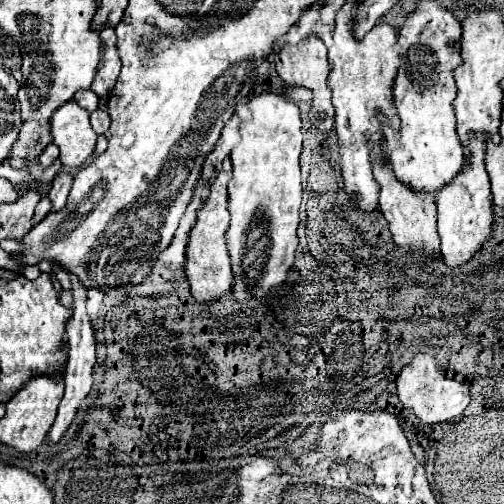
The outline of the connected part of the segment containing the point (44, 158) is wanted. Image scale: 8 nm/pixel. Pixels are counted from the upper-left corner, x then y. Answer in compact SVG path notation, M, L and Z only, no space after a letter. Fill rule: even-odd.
M50 143L39 157L43 169L51 165L59 157L59 153L58 147L55 144Z

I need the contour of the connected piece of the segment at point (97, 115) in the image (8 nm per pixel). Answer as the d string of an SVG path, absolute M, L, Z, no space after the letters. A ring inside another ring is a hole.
M97 109L97 111L91 113L91 127L93 127L93 131L95 131L97 135L103 135L103 133L109 129L109 125L111 125L111 119L109 119L107 111Z

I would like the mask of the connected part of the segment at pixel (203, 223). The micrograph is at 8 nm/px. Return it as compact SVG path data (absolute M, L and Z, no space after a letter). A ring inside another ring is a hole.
M229 155L223 159L223 163L217 169L217 175L213 183L209 185L209 197L197 211L197 221L189 233L189 245L185 253L185 275L191 285L191 293L197 301L209 301L217 299L233 285L233 273L231 273L231 255L227 247L227 229L229 229L229 195L227 195L227 183L231 179L231 159Z

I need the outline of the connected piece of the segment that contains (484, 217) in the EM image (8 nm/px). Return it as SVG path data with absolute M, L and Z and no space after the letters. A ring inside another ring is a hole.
M471 133L467 139L467 147L471 157L465 155L465 163L461 171L453 177L447 187L437 193L437 233L441 239L441 253L445 255L445 263L451 267L459 267L465 263L489 237L493 223L493 197L489 175L485 171L485 141L477 133Z

